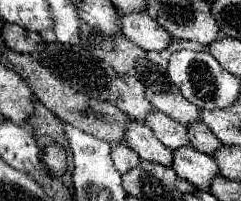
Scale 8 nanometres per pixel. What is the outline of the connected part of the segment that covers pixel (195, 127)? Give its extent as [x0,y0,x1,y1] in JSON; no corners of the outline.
[186,121,222,155]

